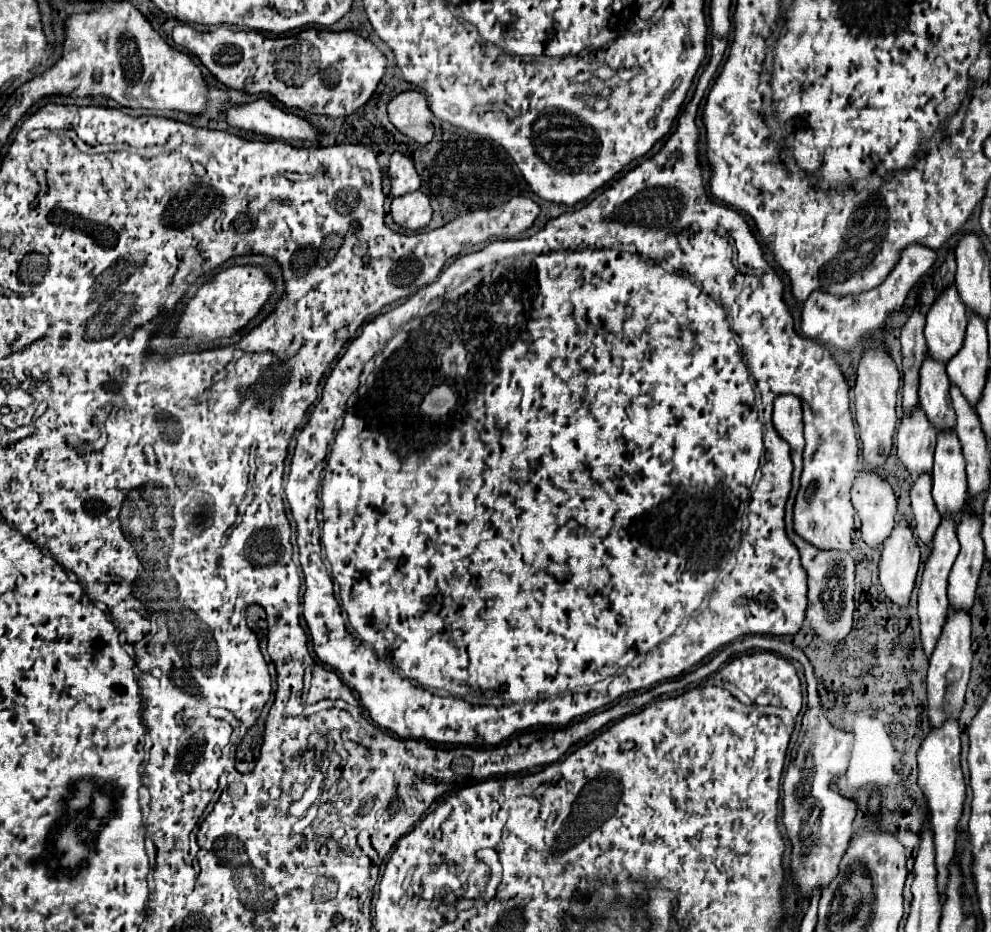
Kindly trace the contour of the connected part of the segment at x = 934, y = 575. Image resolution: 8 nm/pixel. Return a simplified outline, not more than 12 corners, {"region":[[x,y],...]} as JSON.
{"region":[[954,518],[932,538],[918,614],[926,656],[950,608],[948,574],[958,556]]}

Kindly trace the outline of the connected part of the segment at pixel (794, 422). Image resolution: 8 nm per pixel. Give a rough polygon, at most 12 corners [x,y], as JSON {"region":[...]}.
{"region":[[774,400],[774,428],[790,444],[794,488],[802,474],[802,402]]}

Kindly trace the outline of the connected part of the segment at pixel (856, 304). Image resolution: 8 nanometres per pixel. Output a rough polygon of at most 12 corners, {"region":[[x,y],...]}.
{"region":[[912,244],[872,292],[804,302],[802,334],[854,348],[902,308],[936,254]]}

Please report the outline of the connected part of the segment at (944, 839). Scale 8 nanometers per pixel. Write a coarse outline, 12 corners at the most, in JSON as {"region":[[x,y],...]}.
{"region":[[958,720],[932,728],[918,754],[944,900],[966,798]]}

